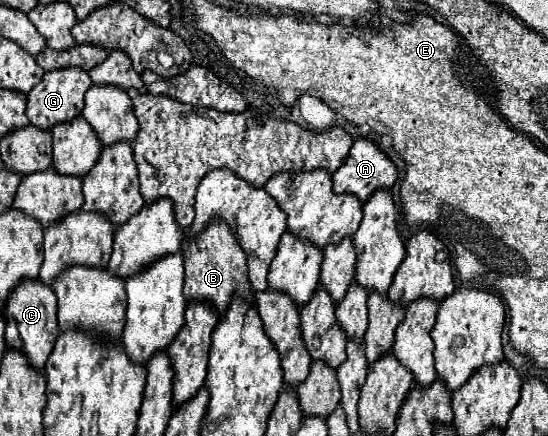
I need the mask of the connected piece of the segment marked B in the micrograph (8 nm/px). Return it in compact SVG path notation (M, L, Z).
M211 218L209 224L197 234L189 234L189 228L183 228L181 254L185 256L185 288L183 294L187 300L207 300L219 312L225 312L233 294L243 296L247 302L253 302L253 292L247 280L247 254L239 246L233 230L221 218Z

